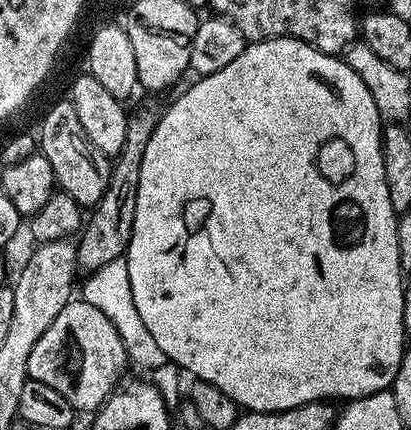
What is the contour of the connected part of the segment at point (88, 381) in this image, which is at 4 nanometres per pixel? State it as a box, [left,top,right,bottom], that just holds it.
[27,297,129,413]

